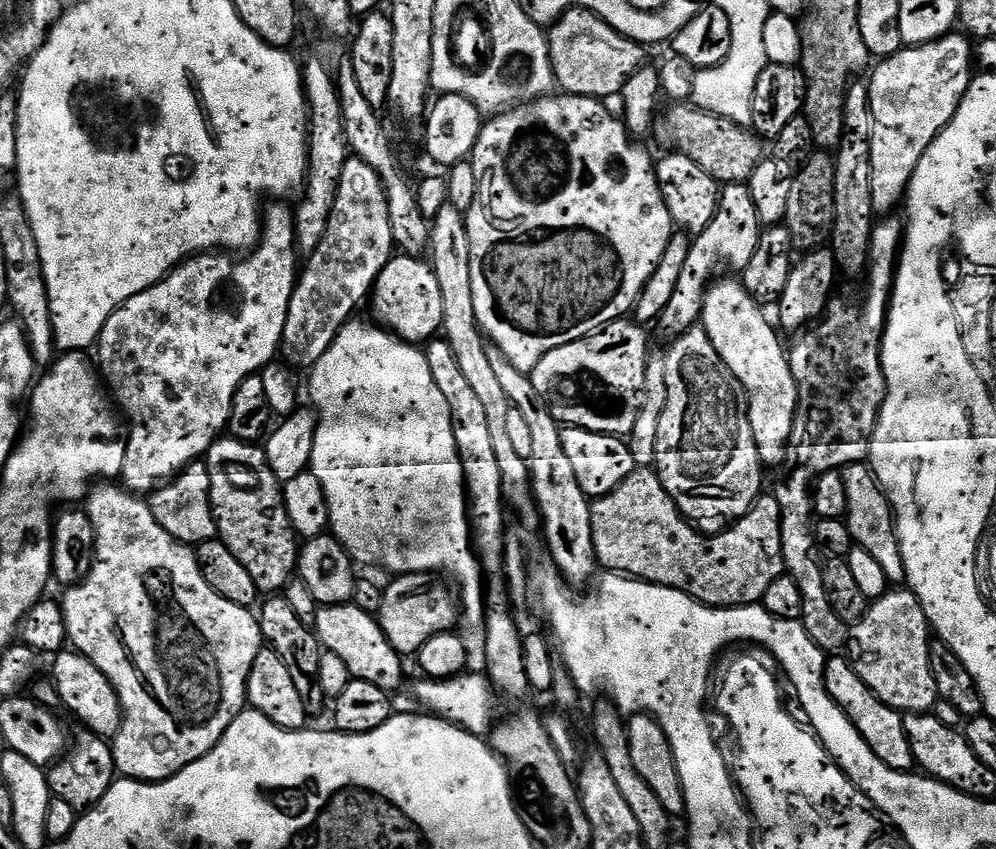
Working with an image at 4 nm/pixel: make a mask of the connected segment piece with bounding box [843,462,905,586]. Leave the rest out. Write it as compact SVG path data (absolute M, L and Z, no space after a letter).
M867 463L849 464L843 469L843 473L846 486L846 506L848 507L846 523L852 535L853 545L866 550L882 565L882 571L886 573L889 585L903 585L905 579L902 550L896 533L896 518L888 502L888 495L880 488L876 475Z

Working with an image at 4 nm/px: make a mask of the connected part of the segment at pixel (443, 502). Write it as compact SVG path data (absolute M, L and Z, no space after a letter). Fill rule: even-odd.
M360 318L349 320L344 325L344 329L334 338L330 350L326 350L326 354L322 354L320 361L310 370L312 400L316 403L314 411L318 417L310 471L313 476L318 478L318 482L322 482L322 490L326 494L331 535L339 540L341 546L346 549L357 565L377 564L378 567L392 572L391 574L407 574L409 572L443 574L458 589L458 600L462 605L463 619L465 621L468 619L476 626L483 625L486 611L486 584L482 579L480 561L474 551L470 527L470 509L466 499L462 462L458 458L458 450L454 442L454 426L452 425L450 406L446 406L446 398L442 398L438 386L434 386L434 377L430 375L430 366L426 362L423 351L417 345L401 340L391 331L385 330L375 323L372 324L363 324Z

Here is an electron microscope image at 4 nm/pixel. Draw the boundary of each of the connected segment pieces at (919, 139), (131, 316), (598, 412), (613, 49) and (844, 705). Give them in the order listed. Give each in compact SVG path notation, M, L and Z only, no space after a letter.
M949 34L938 38L934 42L929 44L917 44L915 46L905 46L900 49L898 54L888 56L882 61L879 61L871 69L872 80L867 81L868 89L870 90L870 114L874 114L874 142L870 142L870 170L872 171L872 177L870 178L870 190L872 191L872 197L874 198L874 210L877 214L892 214L896 207L901 207L902 201L905 199L908 191L908 183L912 181L912 175L914 170L918 166L918 162L922 162L922 154L926 154L926 150L934 142L934 138L938 138L938 134L944 129L949 122L954 118L954 114L958 110L958 106L962 102L962 98L966 94L966 90L972 85L974 79L974 44L967 35L961 34Z
M284 202L272 203L276 204L270 205L269 208L267 205L262 212L260 243L243 258L233 258L228 254L197 254L185 260L183 264L176 265L164 279L147 288L142 294L134 294L134 298L130 298L122 307L114 310L114 314L110 314L110 318L102 330L98 341L98 349L100 348L99 371L102 373L105 385L110 389L119 411L125 417L128 415L132 419L132 428L130 424L126 432L128 449L124 459L122 484L133 494L155 492L161 484L183 472L186 465L191 464L193 460L201 459L207 453L208 447L227 429L230 410L232 409L232 396L238 390L240 383L247 376L257 375L269 363L277 359L282 330L286 326L286 310L290 310L290 298L296 289L298 279L298 264L296 268L298 249L296 246L296 217L293 209L291 207L288 209Z
M628 318L615 320L581 340L550 350L531 372L532 385L557 424L627 438L638 422L648 369L648 336Z
M585 8L563 12L546 35L556 83L569 96L619 97L628 79L646 64L645 45L626 38L598 14Z
M836 654L825 659L824 685L830 698L834 698L834 702L847 714L850 722L854 722L858 734L866 738L866 746L870 746L870 750L874 750L874 754L878 754L878 758L882 758L886 766L899 772L909 771L913 767L910 742L906 738L904 729L904 716L896 709L886 706L886 702L882 702L882 698L878 698L874 690L870 690L870 686L862 682L862 678L858 678L851 663L843 655Z

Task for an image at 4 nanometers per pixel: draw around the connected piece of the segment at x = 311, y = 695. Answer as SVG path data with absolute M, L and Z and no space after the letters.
M272 594L267 597L264 605L259 605L260 612L260 635L263 643L286 662L286 670L290 670L290 678L294 682L294 687L298 689L298 694L306 706L309 714L316 714L324 708L326 697L322 690L322 682L318 678L318 669L322 666L322 645L320 639L311 627L305 625L294 609L290 606L284 594Z

